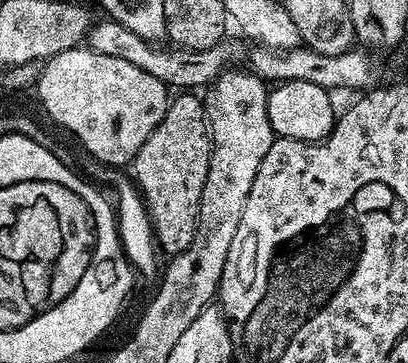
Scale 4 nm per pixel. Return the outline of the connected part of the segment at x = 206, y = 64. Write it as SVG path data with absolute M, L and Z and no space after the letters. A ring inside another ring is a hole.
M110 18L94 23L89 33L89 46L97 53L108 54L113 58L123 58L138 69L145 70L168 86L179 87L179 90L199 90L208 87L223 71L230 69L237 61L241 48L230 39L223 39L205 51L189 51L185 48L158 46L138 37L133 30L128 30Z

